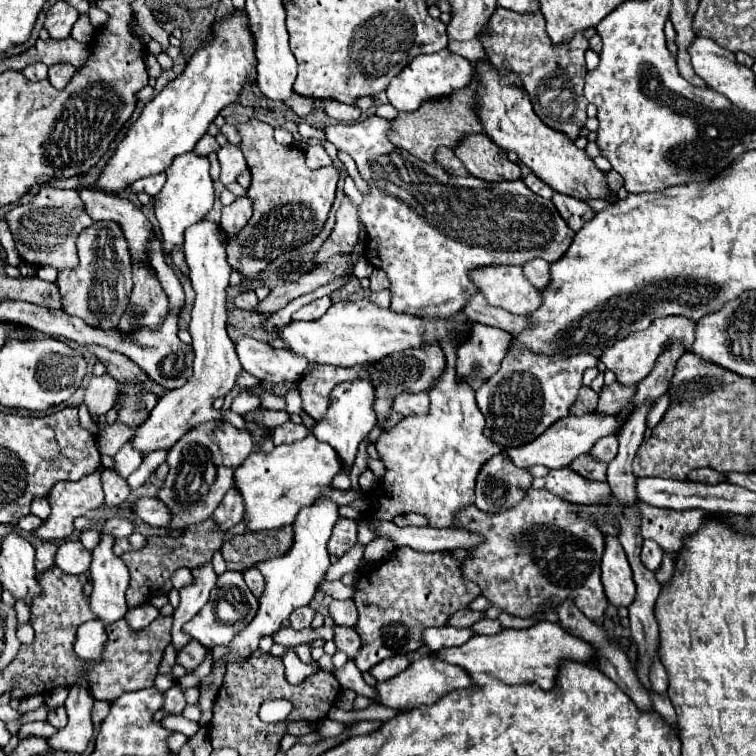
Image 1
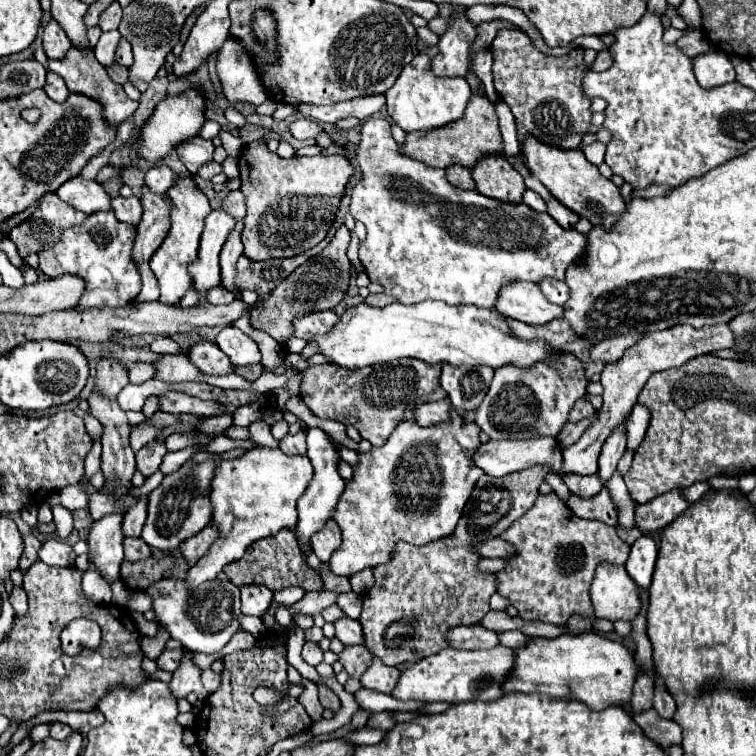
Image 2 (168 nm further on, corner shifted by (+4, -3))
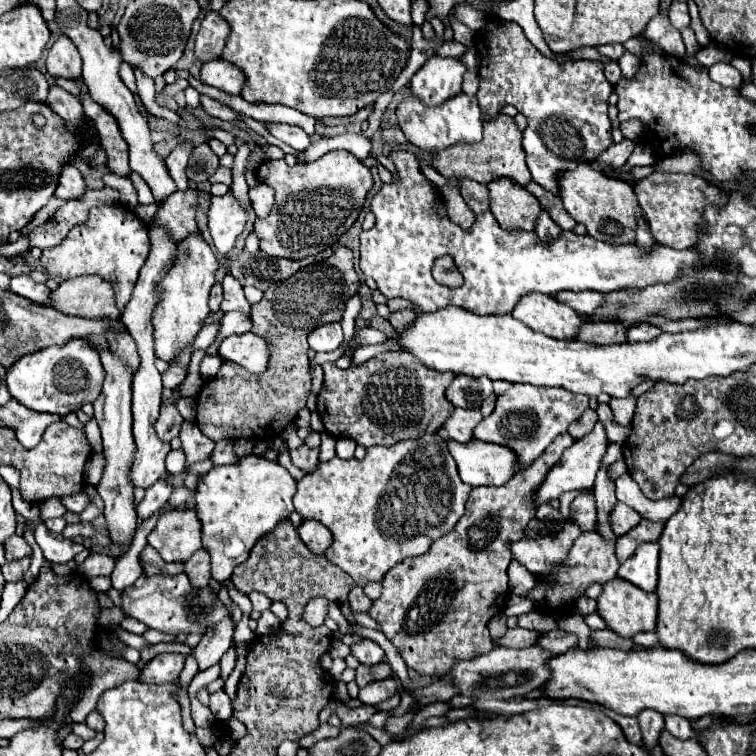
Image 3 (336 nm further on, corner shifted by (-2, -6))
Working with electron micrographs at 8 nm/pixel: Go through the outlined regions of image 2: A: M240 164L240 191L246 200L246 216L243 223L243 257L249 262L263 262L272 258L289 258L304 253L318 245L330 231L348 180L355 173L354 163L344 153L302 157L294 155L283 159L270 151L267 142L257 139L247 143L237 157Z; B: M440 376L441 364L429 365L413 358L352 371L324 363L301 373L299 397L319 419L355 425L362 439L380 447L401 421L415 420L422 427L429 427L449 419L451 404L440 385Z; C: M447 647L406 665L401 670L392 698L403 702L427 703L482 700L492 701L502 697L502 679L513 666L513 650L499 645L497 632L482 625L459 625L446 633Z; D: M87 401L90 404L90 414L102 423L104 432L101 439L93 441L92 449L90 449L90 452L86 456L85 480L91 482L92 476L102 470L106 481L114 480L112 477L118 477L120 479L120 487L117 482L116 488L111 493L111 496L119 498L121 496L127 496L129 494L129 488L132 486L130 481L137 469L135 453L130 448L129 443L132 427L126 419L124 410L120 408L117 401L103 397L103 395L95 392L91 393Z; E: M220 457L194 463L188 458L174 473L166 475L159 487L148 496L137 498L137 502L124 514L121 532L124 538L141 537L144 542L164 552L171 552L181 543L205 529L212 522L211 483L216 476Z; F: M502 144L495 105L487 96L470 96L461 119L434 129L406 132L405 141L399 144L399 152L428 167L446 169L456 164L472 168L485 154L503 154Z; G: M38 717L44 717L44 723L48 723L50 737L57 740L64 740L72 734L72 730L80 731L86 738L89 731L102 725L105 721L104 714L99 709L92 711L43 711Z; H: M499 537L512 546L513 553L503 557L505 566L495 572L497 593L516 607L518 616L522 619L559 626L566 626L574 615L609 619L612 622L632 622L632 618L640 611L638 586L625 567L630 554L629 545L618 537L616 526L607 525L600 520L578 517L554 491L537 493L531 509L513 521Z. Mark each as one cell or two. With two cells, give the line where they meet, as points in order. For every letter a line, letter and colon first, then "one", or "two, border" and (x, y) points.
A: one
B: two, border (447, 399), (443, 398), (441, 400), (417, 403), (412, 409), (413, 419)
C: two, border (498, 644), (491, 648), (473, 650), (454, 648), (452, 646), (447, 647)
D: two, border (101, 439), (100, 454), (101, 469)
E: two, border (147, 496), (146, 517), (141, 529), (141, 536)
F: one
G: two, border (48, 723), (54, 720), (64, 722), (71, 730)
H: two, border (624, 564), (603, 561), (595, 569), (589, 588), (594, 616)

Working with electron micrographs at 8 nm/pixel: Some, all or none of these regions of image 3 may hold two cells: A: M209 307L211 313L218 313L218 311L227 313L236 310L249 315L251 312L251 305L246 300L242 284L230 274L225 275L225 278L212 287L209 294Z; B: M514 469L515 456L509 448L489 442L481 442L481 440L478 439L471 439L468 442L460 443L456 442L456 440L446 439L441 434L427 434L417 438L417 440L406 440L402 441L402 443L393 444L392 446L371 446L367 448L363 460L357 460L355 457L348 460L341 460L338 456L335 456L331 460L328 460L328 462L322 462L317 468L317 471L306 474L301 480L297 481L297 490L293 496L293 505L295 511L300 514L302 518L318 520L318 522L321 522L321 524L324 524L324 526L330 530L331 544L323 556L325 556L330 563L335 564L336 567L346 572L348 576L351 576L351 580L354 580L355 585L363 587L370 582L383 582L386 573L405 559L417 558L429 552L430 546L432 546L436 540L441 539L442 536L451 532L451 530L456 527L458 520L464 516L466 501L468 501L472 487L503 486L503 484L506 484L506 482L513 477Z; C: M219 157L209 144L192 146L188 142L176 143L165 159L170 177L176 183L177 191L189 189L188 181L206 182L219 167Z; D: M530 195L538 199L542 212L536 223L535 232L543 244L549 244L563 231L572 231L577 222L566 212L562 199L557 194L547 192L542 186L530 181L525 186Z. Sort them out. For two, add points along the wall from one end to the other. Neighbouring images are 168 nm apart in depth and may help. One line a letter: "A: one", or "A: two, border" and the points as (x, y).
A: two, border (219, 281), (222, 289), (220, 310)
B: two, border (447, 439), (447, 452), (454, 460), (457, 474), (463, 482), (471, 487)
C: two, border (195, 146), (185, 165), (187, 181)
D: two, border (542, 211), (544, 210), (562, 231)

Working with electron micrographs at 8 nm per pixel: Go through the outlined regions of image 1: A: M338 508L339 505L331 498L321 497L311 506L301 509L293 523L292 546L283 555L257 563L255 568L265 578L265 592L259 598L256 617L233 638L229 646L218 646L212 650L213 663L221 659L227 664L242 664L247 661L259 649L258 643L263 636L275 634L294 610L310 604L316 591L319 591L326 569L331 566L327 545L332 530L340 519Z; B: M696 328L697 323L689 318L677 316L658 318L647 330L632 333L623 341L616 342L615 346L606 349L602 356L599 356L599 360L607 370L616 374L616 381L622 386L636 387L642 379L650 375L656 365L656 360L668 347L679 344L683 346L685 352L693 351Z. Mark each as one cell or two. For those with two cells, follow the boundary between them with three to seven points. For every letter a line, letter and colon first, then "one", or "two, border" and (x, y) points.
A: one
B: one

